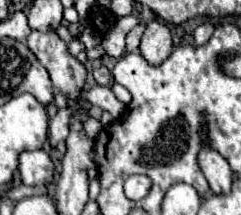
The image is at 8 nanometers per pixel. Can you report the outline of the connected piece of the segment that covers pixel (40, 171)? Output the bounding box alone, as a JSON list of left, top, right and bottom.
[18,149,54,185]

